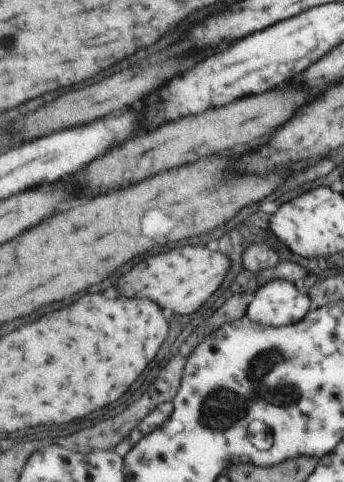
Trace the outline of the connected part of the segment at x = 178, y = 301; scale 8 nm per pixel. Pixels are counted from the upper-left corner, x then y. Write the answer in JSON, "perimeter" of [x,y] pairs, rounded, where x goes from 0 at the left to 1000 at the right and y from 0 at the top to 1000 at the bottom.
{"perimeter":[[[535,510],[535,515],[506,515],[494,523],[459,527],[459,531],[430,531],[401,552],[390,552],[384,564],[349,577],[343,585],[343,606],[378,618],[401,618],[401,598],[407,598],[407,618],[436,618],[459,627],[471,639],[494,639],[512,651],[558,651],[576,647],[605,618],[640,598],[640,589],[657,581],[657,568],[669,560],[669,535],[645,523],[610,523],[593,510]]]}

